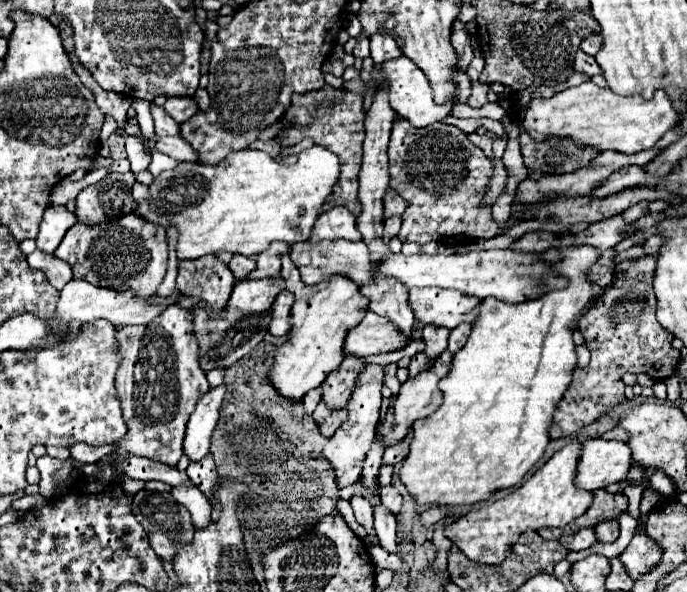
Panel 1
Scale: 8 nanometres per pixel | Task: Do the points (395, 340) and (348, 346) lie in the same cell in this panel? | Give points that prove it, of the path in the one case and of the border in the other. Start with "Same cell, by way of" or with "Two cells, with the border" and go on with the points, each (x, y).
Same cell, by way of (371, 344)

